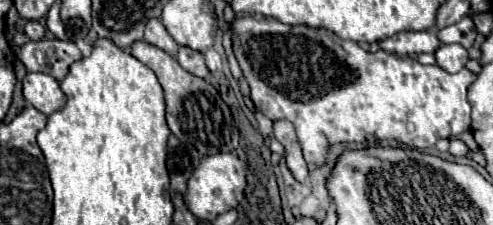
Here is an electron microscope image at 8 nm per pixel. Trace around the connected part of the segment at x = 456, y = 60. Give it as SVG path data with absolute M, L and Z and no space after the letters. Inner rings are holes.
M444 44L434 52L434 56L436 56L436 64L450 74L460 72L468 62L468 52L460 44Z

